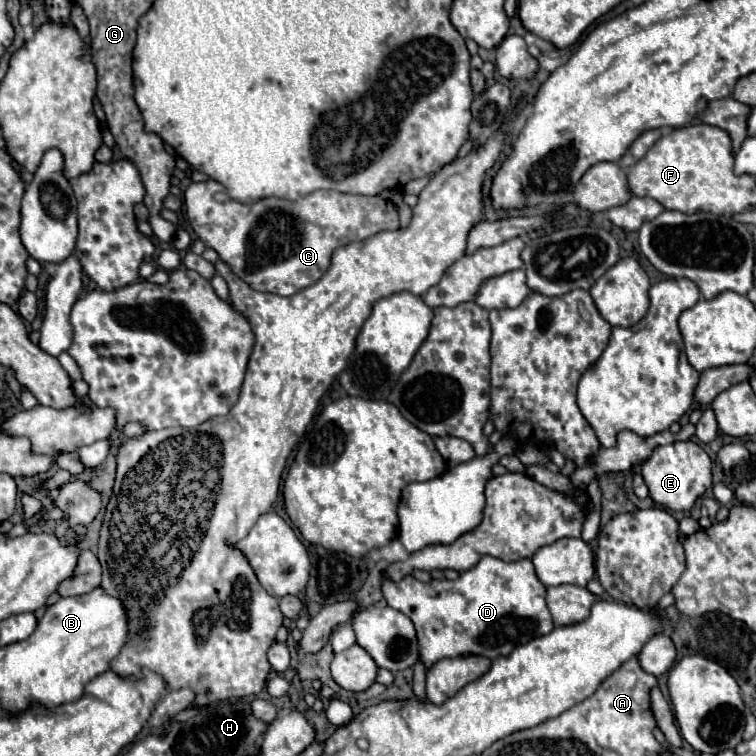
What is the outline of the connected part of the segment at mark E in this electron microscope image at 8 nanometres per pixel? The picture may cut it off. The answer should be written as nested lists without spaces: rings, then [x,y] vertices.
[[[673,442],[667,446],[657,446],[649,460],[641,466],[643,480],[649,488],[649,496],[655,504],[669,510],[691,510],[695,502],[711,488],[711,458],[697,442]]]

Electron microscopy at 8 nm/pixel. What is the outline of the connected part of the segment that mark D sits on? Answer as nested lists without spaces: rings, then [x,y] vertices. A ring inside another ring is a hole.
[[[483,556],[471,570],[461,572],[455,580],[431,580],[431,582],[419,582],[411,574],[401,578],[399,582],[383,580],[381,586],[383,598],[387,604],[411,618],[417,630],[419,638],[419,660],[425,668],[431,668],[435,662],[443,658],[457,658],[457,656],[485,656],[485,658],[499,658],[511,654],[511,650],[519,644],[525,644],[537,636],[549,634],[553,626],[551,612],[545,602],[545,586],[539,582],[535,574],[535,566],[529,558],[517,560],[517,562],[503,562],[501,558]]]

